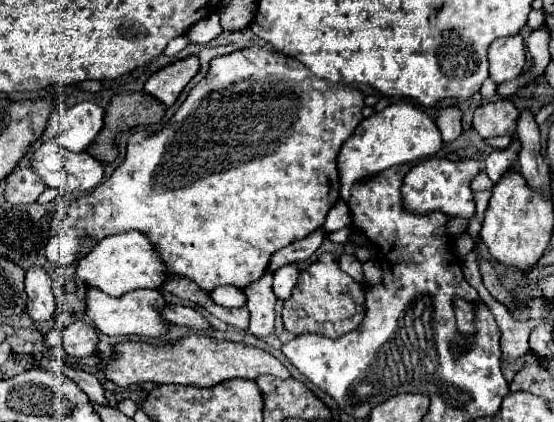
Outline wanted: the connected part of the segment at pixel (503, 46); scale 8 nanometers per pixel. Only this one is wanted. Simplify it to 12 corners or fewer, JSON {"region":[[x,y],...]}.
{"region":[[509,36],[489,46],[489,78],[517,78],[525,66],[523,38]]}

